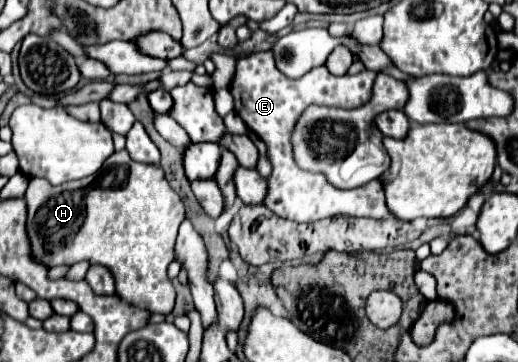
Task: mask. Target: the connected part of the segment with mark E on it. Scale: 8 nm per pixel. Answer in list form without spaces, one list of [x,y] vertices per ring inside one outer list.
[[[269,50],[255,52],[247,58],[237,60],[237,72],[231,82],[235,112],[267,146],[267,158],[273,170],[271,170],[271,176],[267,178],[267,196],[263,204],[269,210],[273,210],[277,216],[295,220],[295,222],[317,222],[321,218],[331,218],[339,214],[373,216],[373,218],[389,216],[389,210],[385,210],[385,196],[379,180],[373,180],[353,190],[341,190],[341,188],[329,186],[323,174],[309,174],[305,170],[297,170],[293,162],[293,152],[289,146],[289,132],[293,132],[293,122],[297,122],[297,114],[301,114],[301,110],[305,110],[309,104],[341,106],[341,108],[361,106],[371,98],[375,76],[377,74],[371,70],[361,70],[355,76],[349,76],[349,74],[333,76],[325,66],[319,66],[309,70],[305,76],[297,80],[289,80],[277,70]]]

